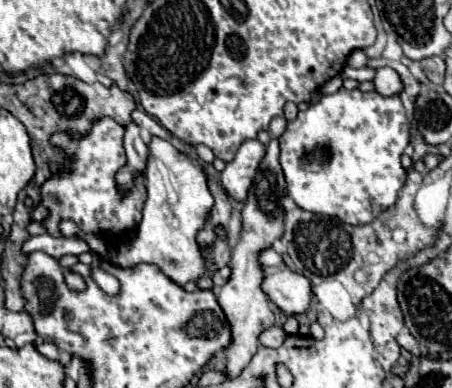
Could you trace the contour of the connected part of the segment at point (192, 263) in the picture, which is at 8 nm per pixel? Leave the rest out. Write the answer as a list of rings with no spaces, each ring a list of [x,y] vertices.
[[[152,136],[148,142],[148,162],[146,162],[146,190],[148,198],[144,204],[144,218],[140,222],[138,236],[132,244],[122,244],[118,248],[108,248],[102,238],[92,238],[92,234],[80,234],[78,226],[72,222],[60,222],[60,230],[66,238],[80,236],[90,244],[90,250],[104,260],[118,266],[136,264],[156,264],[172,282],[184,286],[190,280],[200,280],[208,268],[206,248],[198,244],[196,236],[204,230],[210,210],[214,208],[214,196],[208,188],[206,172],[192,162],[192,158],[178,150],[170,140]]]

